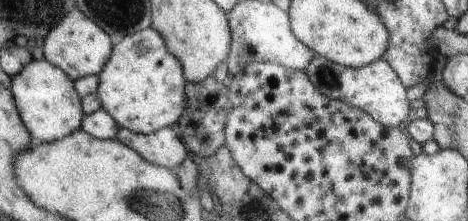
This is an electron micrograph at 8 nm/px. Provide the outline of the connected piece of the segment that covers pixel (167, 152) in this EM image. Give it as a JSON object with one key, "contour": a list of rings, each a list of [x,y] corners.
{"contour":[[[163,127],[148,135],[120,128],[117,140],[132,148],[146,161],[170,171],[179,166],[189,154],[170,127]]]}

